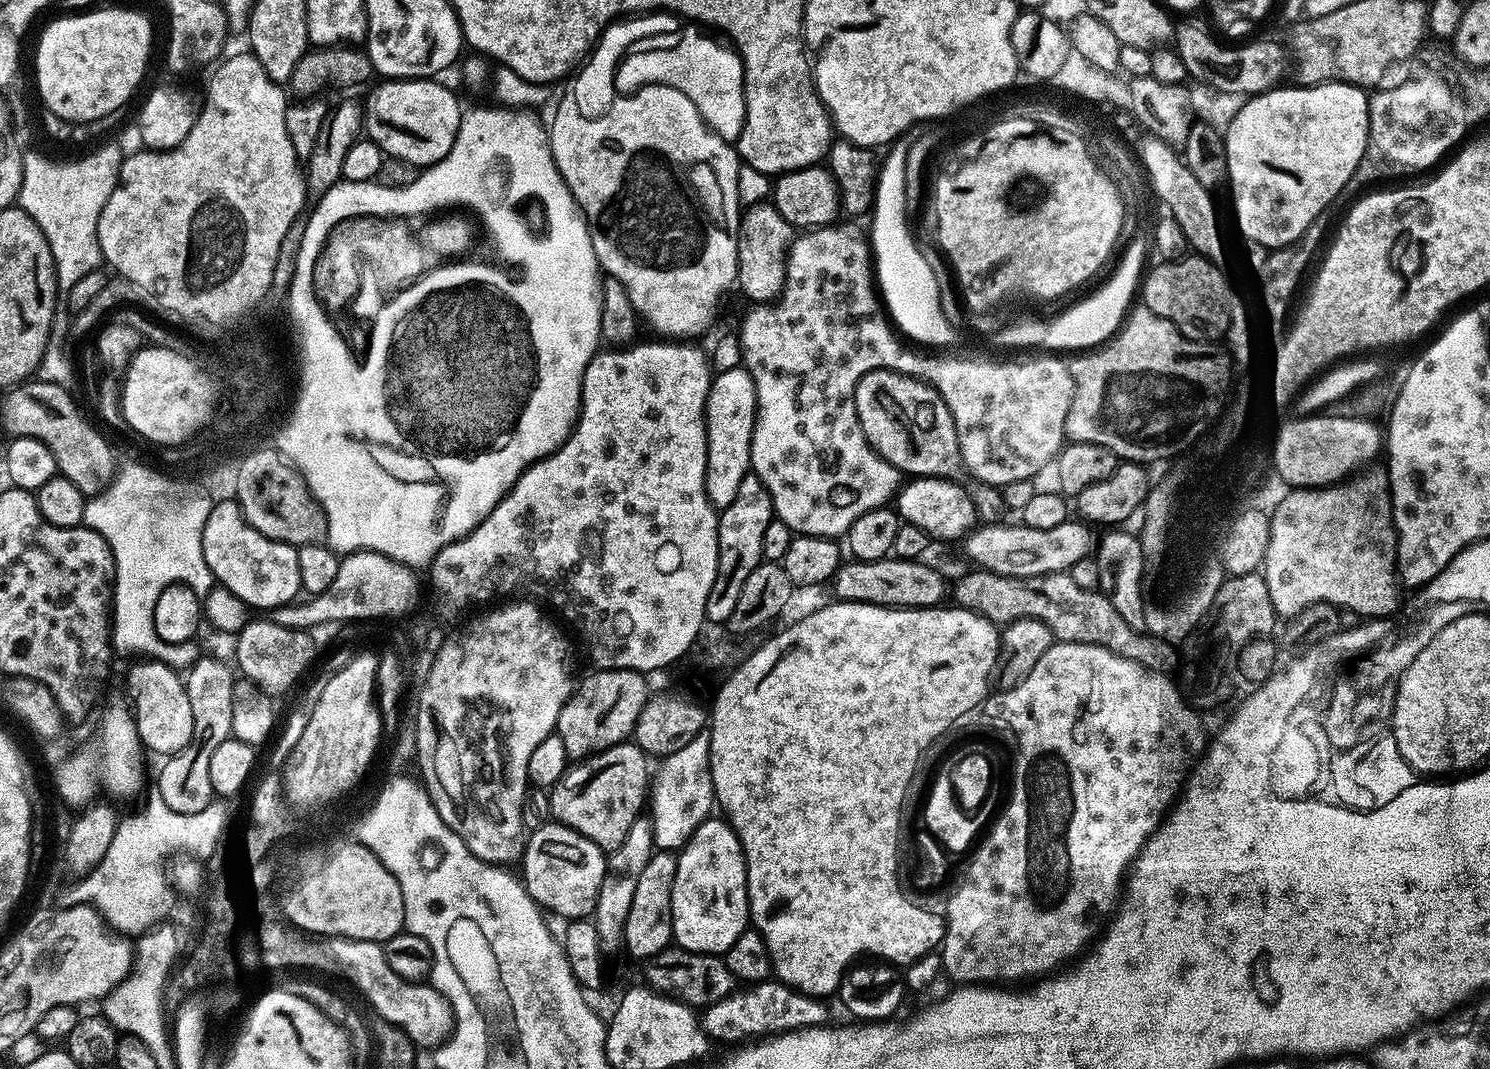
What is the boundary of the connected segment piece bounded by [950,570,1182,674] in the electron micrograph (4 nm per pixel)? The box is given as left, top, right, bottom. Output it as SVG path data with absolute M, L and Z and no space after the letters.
M971 570L956 585L951 585L950 596L961 608L984 616L997 626L1013 624L1016 620L1037 620L1050 626L1053 637L1065 644L1093 644L1102 646L1130 662L1138 662L1155 672L1172 674L1182 664L1182 656L1177 645L1171 640L1163 640L1139 632L1130 626L1110 606L1107 596L1099 590L1083 588L1074 582L1068 572L1051 572L1045 576L999 576L993 572Z

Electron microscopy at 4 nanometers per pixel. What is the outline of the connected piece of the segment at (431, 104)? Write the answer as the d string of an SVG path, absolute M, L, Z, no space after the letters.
M436 78L411 80L385 79L362 104L363 131L367 139L375 142L385 156L402 158L421 166L437 164L450 146L454 146L460 129L462 107L456 96Z

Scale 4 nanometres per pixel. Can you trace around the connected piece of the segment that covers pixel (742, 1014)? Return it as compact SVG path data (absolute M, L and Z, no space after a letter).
M765 982L763 984L753 984L751 986L745 987L743 990L745 992L740 992L741 990L733 991L732 995L727 996L726 998L719 1000L718 1002L714 1002L713 1004L709 1004L707 1008L703 1009L702 1023L704 1026L704 1030L705 1032L708 1033L709 1037L711 1037L713 1041L716 1041L716 1040L744 1040L740 1042L748 1042L748 1041L751 1041L753 1038L767 1038L770 1036L779 1036L781 1032L794 1032L796 1031L797 1028L814 1028L814 1027L823 1025L825 1023L825 1020L824 1020L825 1001L815 996L806 996L802 992L797 992L789 988L787 984L782 984L779 982Z

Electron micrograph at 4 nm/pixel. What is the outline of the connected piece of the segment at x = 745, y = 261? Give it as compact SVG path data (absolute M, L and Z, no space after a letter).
M761 202L751 205L741 215L739 232L737 234L737 274L738 288L756 304L766 304L775 301L783 293L784 280L788 276L788 254L794 239L794 229L782 214L778 214L776 205L771 202Z

